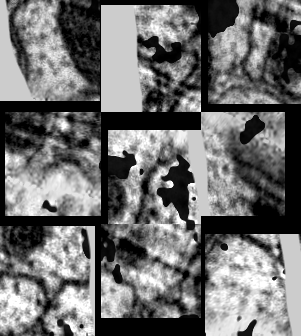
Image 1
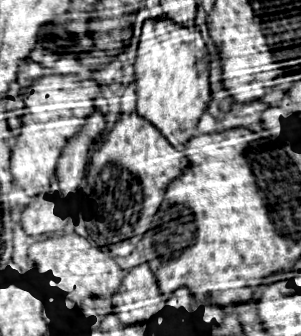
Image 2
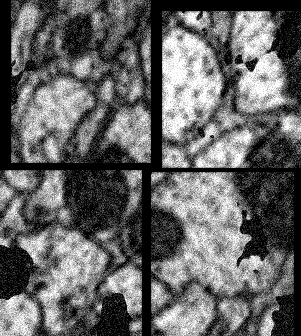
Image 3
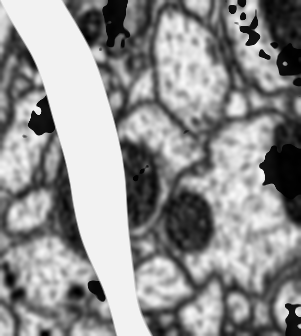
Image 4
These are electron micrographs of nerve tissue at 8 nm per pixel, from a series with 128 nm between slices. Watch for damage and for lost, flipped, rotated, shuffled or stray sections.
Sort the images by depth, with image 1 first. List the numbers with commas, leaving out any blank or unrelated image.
1, 3, 4, 2

